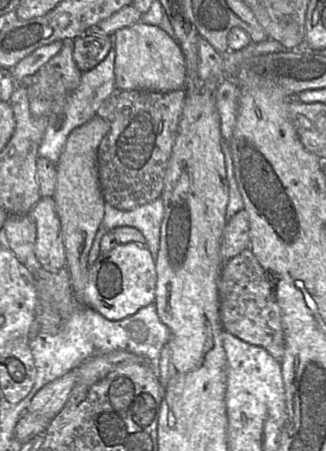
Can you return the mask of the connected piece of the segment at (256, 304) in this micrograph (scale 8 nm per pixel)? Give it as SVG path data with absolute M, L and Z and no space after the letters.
M250 247L224 263L218 290L224 330L245 342L264 348L281 363L285 352L285 340L281 310L274 294L274 281L260 265Z

